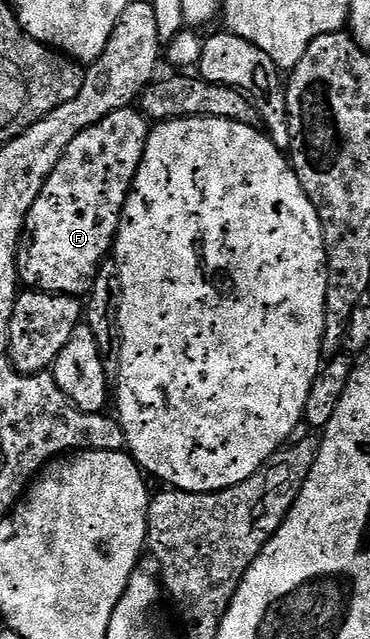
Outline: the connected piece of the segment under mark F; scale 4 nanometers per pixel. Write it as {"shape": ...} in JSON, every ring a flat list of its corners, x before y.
{"shape":[[129,107,106,115,106,119,82,131,78,139,74,139,74,143,66,147,62,159,58,159,58,167,54,167,50,179,46,179,38,199,34,199,34,207,30,207,24,221,16,269,20,273,21,282,27,288,41,289,47,293,65,293,78,298,91,293,96,272,113,248,128,192,132,189,144,158,149,132,148,118,139,108]]}

